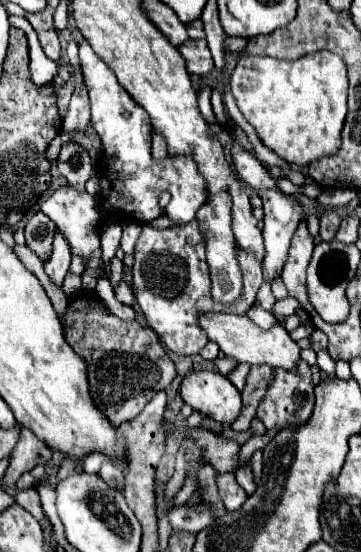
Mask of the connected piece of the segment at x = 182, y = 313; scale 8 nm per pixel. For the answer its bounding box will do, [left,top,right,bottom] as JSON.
[132,221,262,355]

